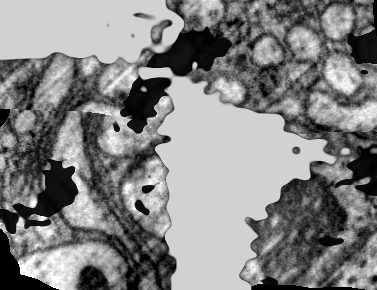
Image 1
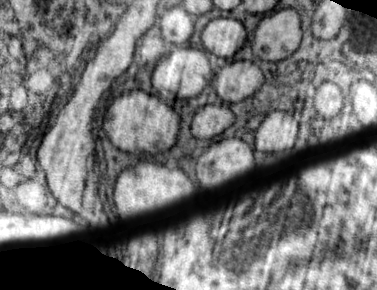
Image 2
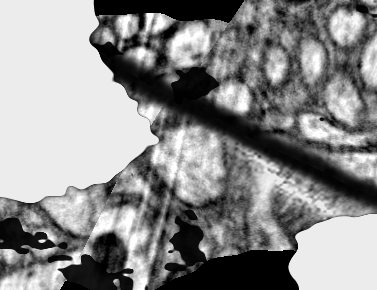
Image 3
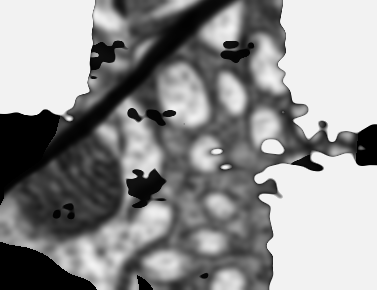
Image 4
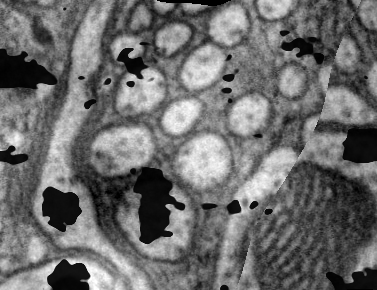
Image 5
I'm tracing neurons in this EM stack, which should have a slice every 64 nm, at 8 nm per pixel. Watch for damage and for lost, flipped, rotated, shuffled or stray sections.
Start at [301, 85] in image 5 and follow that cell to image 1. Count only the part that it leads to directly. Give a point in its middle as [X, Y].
[267, 52]

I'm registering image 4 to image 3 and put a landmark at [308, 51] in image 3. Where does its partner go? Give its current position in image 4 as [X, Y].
[224, 240]

